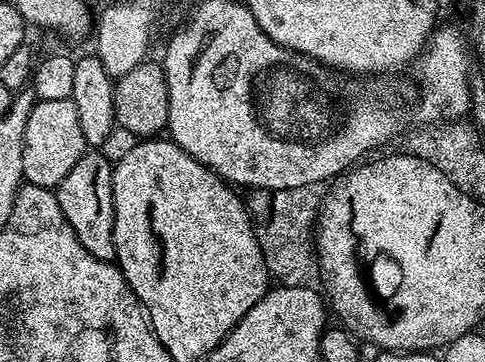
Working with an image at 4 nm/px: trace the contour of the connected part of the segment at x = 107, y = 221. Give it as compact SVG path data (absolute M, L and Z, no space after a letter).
M89 149L75 161L71 173L63 177L63 181L55 188L59 201L59 209L63 209L63 217L67 217L67 225L75 229L75 237L79 237L79 245L91 253L91 257L116 260L115 241L113 240L113 222L115 221L115 205L113 204L113 168L114 160L101 155L100 150Z

